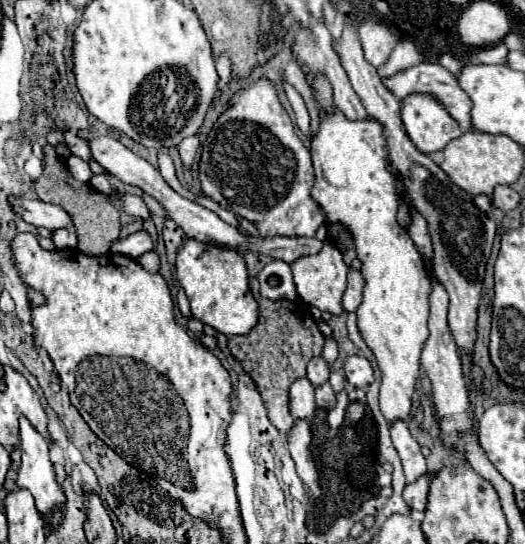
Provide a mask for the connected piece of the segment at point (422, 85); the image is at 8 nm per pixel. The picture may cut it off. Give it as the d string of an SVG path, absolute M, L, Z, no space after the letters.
M420 63L416 67L410 67L408 71L400 71L396 73L394 77L390 79L384 79L382 81L386 85L388 91L392 91L398 99L404 99L406 95L410 93L430 93L434 95L440 103L444 103L446 111L458 121L458 125L464 129L464 131L472 131L472 119L470 119L470 109L472 109L472 103L470 103L470 97L466 95L466 91L462 91L462 87L458 85L458 79L454 73L450 73L448 69L444 69L442 65L438 63Z

